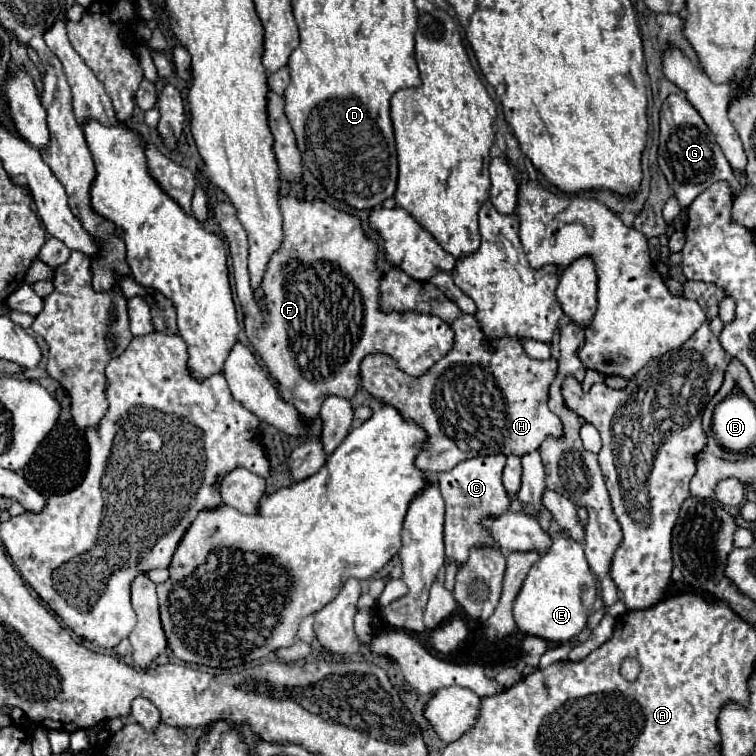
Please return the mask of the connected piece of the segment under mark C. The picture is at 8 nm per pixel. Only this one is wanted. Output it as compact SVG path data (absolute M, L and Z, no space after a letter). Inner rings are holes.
M505 455L473 457L459 463L455 469L439 473L439 489L445 499L445 565L465 563L469 551L475 547L495 547L493 537L481 529L481 517L499 517L509 511L509 495L501 483L501 473L505 467Z

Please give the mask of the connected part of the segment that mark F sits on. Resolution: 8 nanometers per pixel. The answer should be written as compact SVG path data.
M307 187L305 201L295 197L281 197L281 213L285 241L269 261L267 277L263 281L267 301L259 303L253 297L253 289L249 285L247 233L237 219L237 211L231 203L221 203L215 209L219 227L229 243L235 291L245 315L245 335L265 363L281 397L297 409L303 421L313 421L319 417L325 397L337 395L351 399L355 395L359 387L359 365L361 359L369 353L387 353L403 371L419 377L451 349L455 333L443 319L427 313L383 313L379 309L379 271L375 265L377 245L365 237L359 217L337 211L331 205L319 201L313 187Z

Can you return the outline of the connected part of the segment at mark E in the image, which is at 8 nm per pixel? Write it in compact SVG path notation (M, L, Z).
M557 535L547 555L531 567L515 599L513 617L517 627L527 635L535 635L551 643L567 643L583 631L597 596L597 580L585 559L583 545L565 535Z

